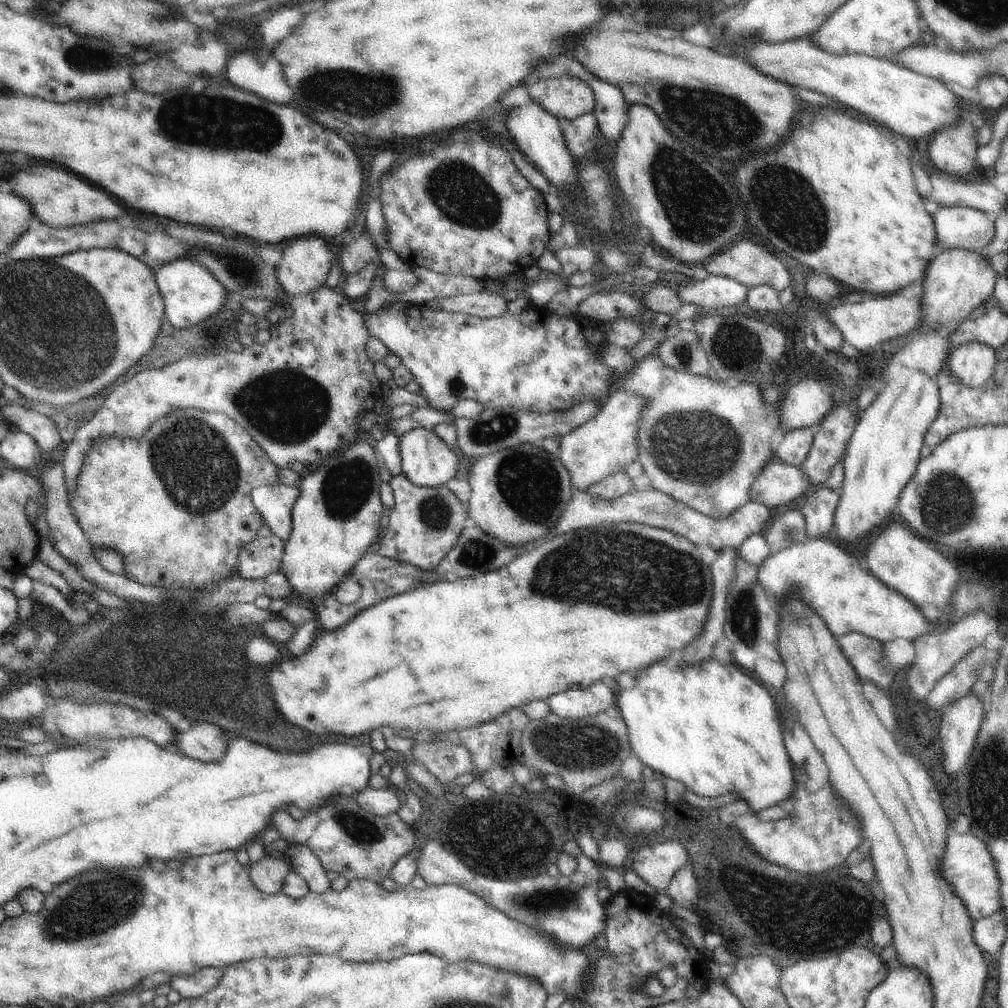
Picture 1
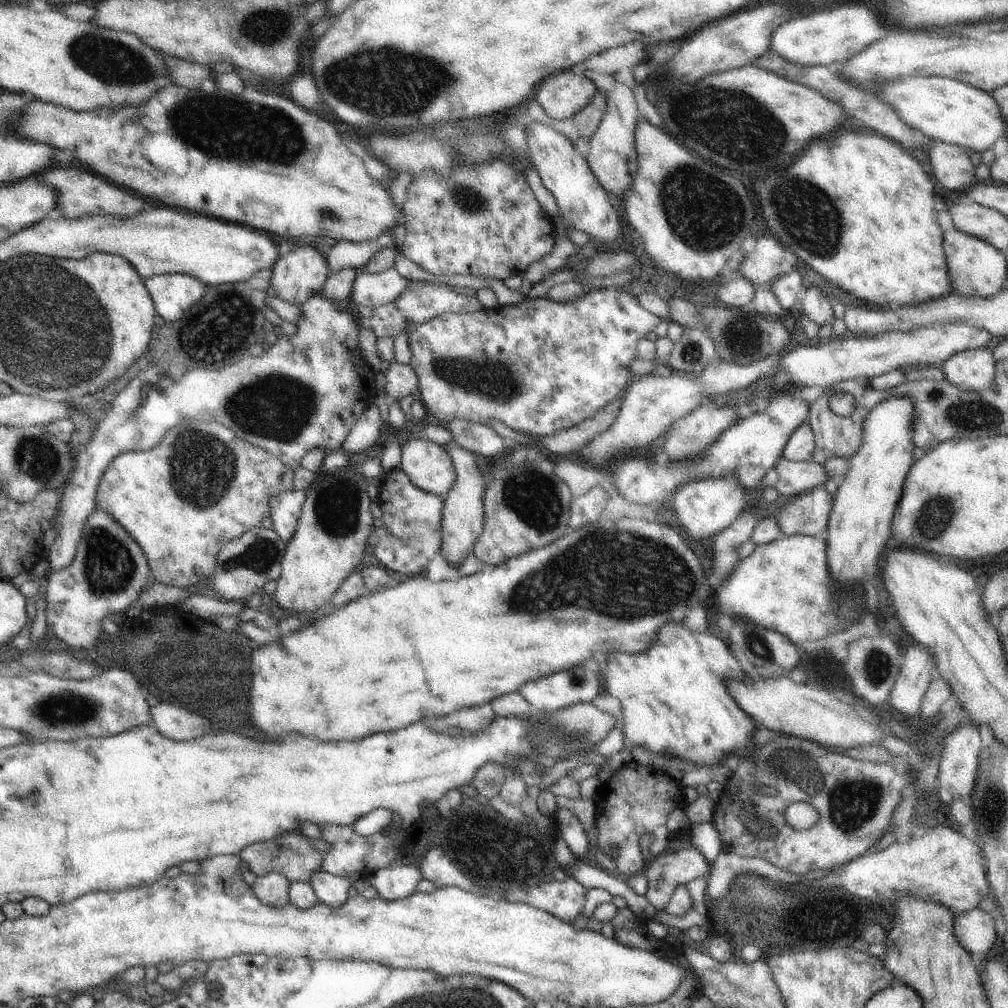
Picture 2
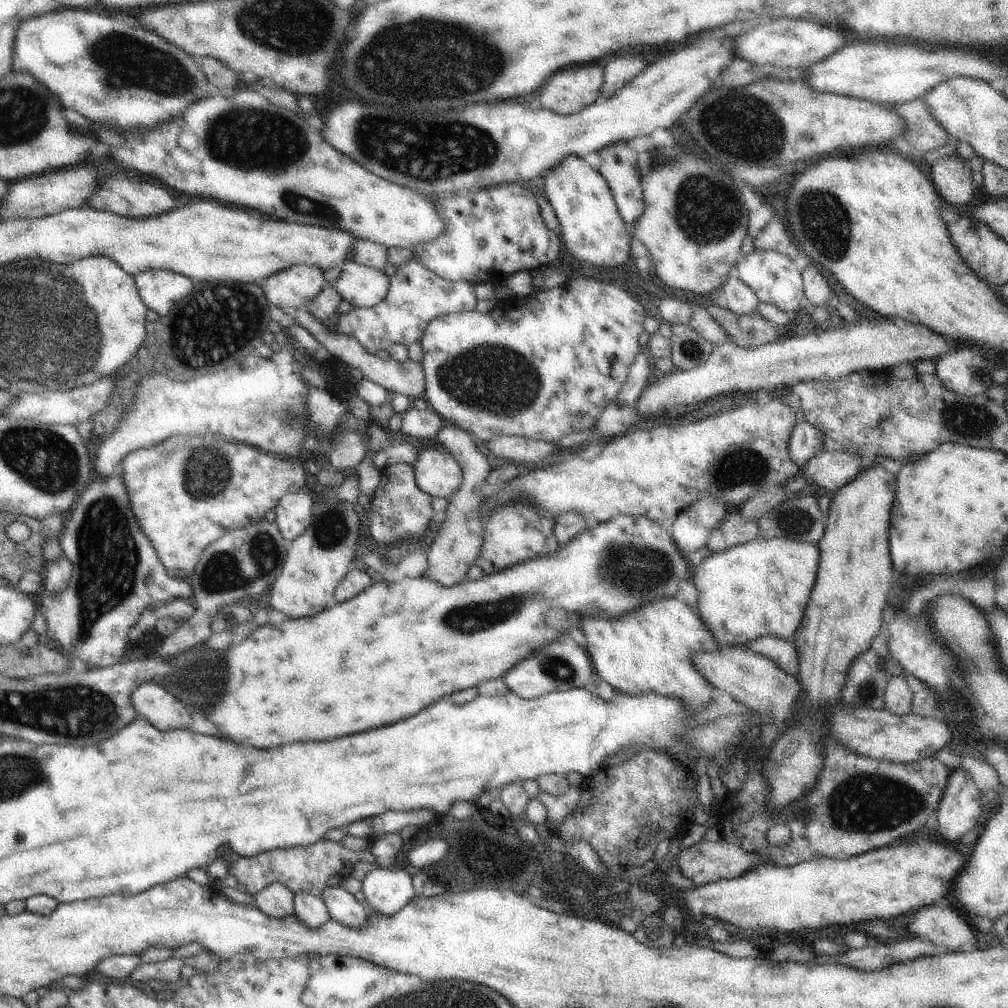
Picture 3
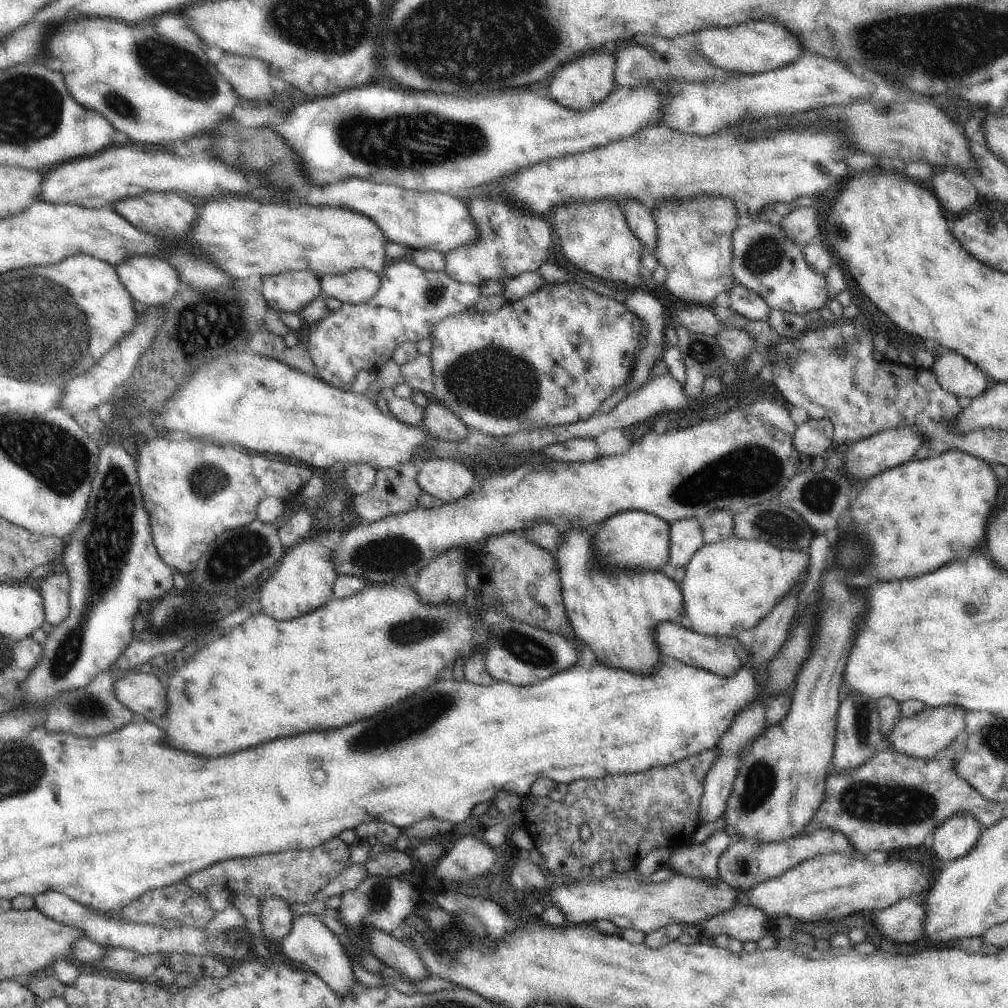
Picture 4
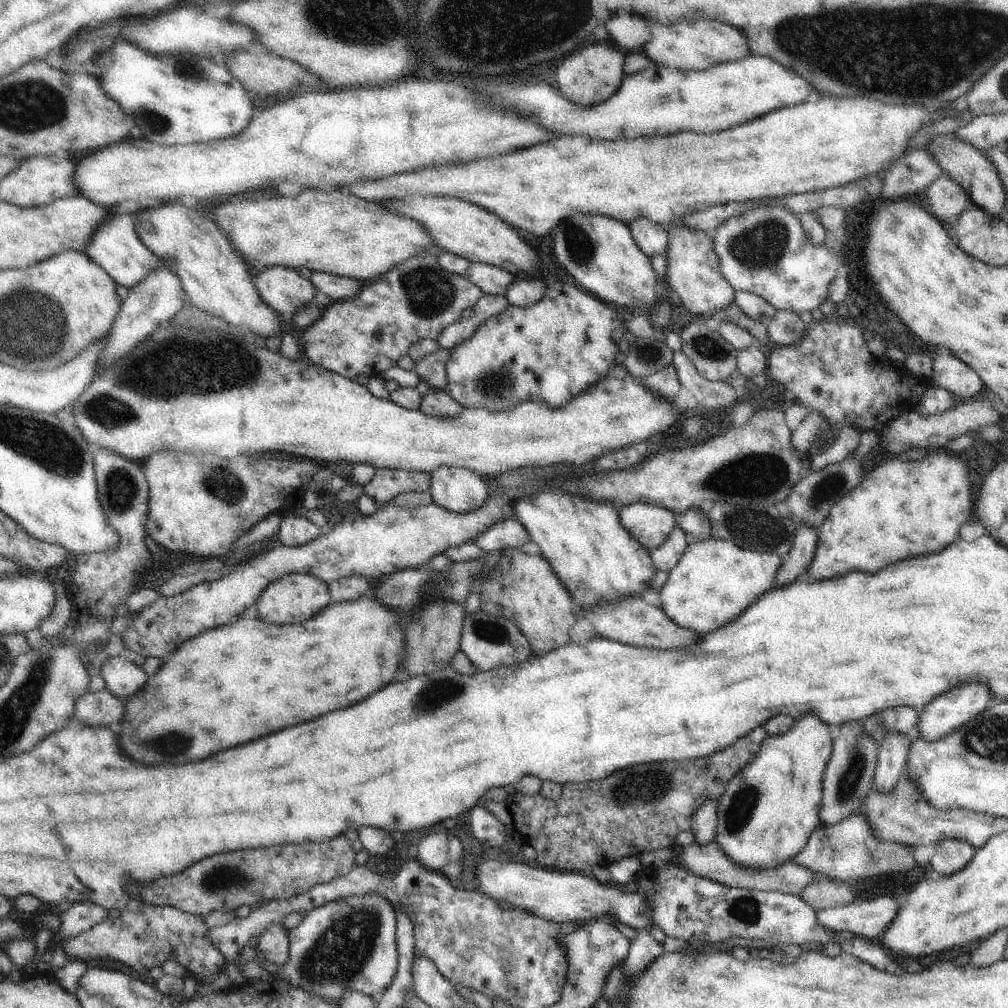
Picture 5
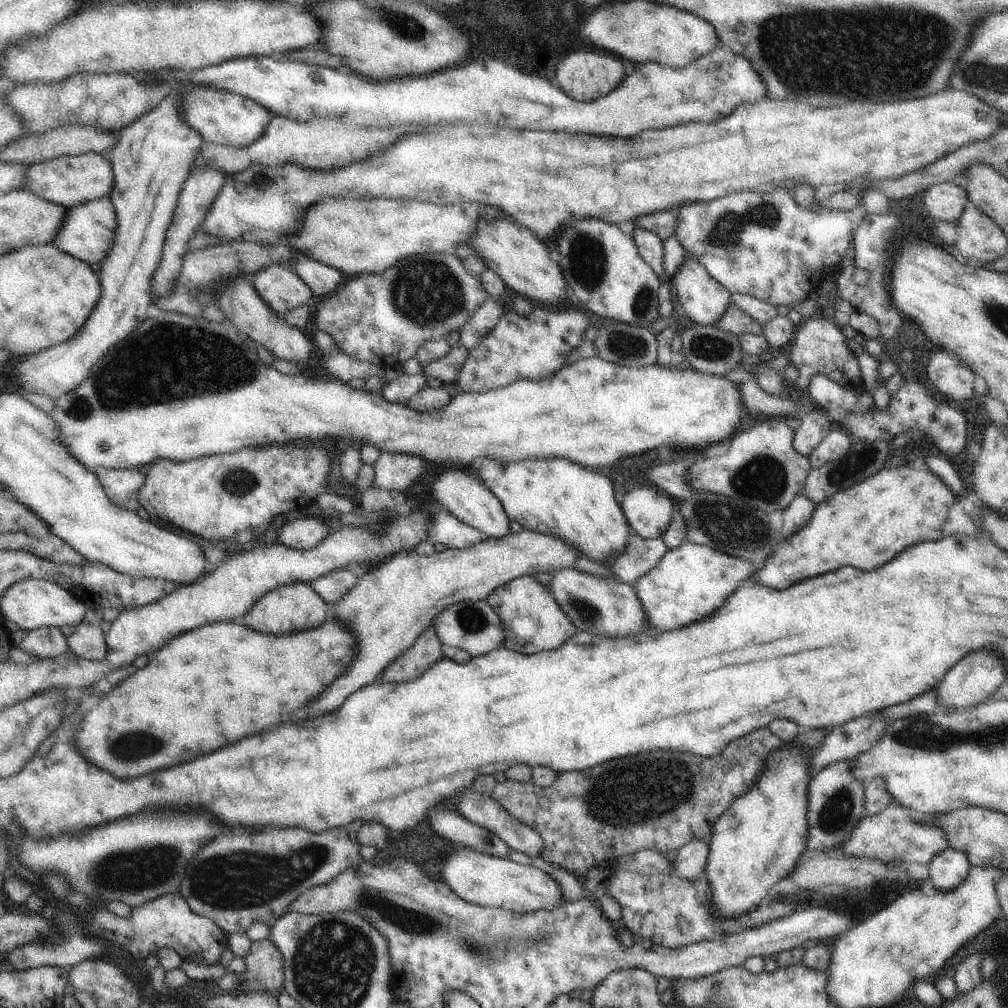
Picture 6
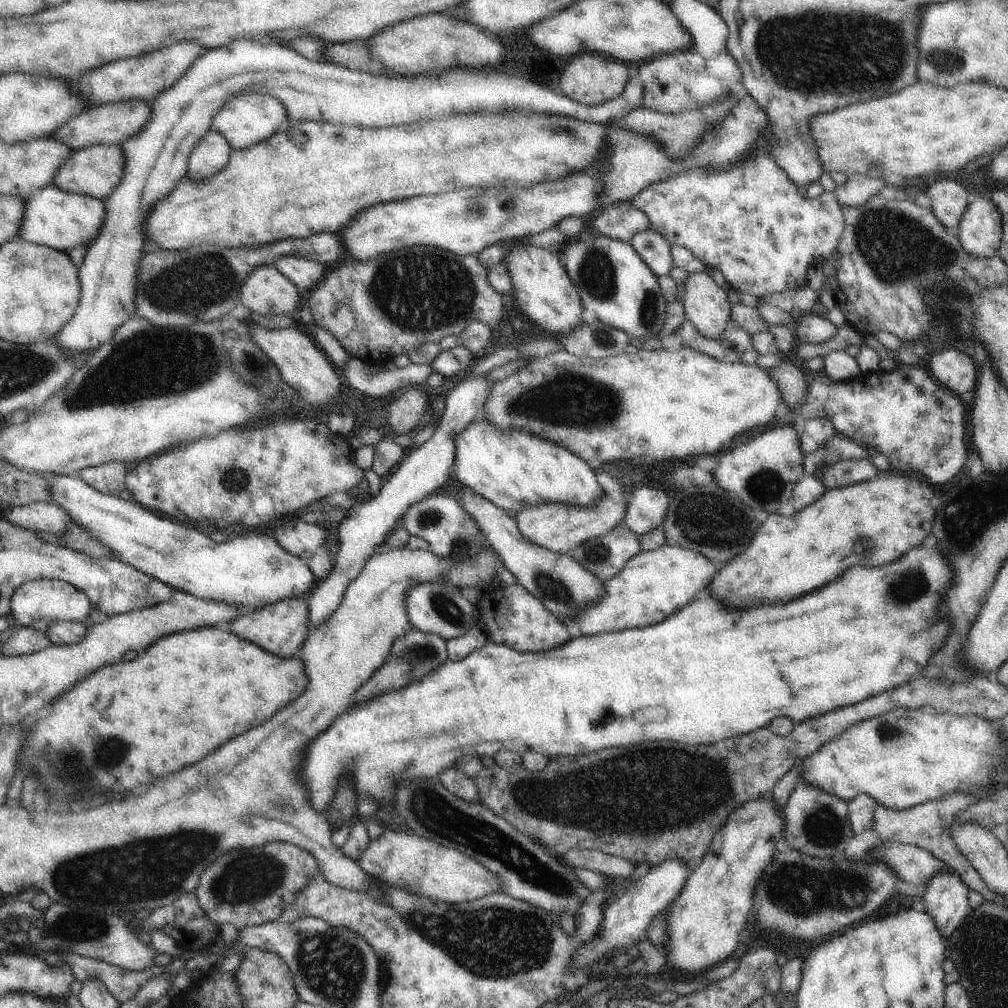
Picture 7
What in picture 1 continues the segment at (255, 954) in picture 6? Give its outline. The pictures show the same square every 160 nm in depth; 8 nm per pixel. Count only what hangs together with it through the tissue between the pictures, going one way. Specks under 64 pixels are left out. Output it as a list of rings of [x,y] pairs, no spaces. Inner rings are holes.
[[[266,854],[250,870],[250,878],[256,888],[269,895],[277,895],[283,890],[285,878],[292,868],[286,858],[277,859]]]

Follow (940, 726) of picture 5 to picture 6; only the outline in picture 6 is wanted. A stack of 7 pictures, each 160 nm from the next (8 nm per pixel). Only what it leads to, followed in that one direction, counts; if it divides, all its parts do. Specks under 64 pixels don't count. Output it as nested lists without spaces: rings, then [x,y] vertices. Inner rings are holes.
[[[974,652],[972,656],[966,656],[960,664],[956,664],[956,668],[952,668],[952,672],[948,672],[944,682],[938,686],[937,704],[940,705],[940,710],[948,711],[966,710],[980,706],[991,700],[1004,680],[1006,680],[1004,664],[1000,664],[996,656],[988,656],[988,652]]]

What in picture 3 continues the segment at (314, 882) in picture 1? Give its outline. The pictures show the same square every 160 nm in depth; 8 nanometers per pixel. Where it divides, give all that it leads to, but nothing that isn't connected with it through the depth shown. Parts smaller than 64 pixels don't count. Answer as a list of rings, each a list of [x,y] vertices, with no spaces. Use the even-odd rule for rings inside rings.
[[[327,885],[321,897],[326,904],[330,919],[336,920],[346,928],[354,928],[354,930],[364,928],[370,912],[342,886]]]

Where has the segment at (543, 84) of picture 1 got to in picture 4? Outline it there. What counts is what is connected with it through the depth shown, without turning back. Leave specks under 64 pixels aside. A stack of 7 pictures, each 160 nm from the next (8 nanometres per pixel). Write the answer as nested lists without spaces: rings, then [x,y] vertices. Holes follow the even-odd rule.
[[[592,52],[583,55],[570,63],[560,66],[552,75],[552,84],[548,90],[544,90],[543,94],[554,100],[557,104],[562,104],[565,108],[572,111],[586,111],[594,108],[596,104],[604,102],[613,91],[616,90],[616,82],[614,82],[616,70],[616,56],[604,54],[603,52]]]

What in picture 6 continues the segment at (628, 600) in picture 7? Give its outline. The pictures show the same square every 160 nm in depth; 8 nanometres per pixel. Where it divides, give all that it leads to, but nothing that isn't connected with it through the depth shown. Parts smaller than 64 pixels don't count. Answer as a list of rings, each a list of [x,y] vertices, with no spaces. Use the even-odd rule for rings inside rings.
[[[686,541],[670,549],[648,574],[635,582],[634,588],[648,613],[651,628],[664,632],[684,628],[714,614],[756,570],[756,564],[748,560],[730,556],[711,546]]]

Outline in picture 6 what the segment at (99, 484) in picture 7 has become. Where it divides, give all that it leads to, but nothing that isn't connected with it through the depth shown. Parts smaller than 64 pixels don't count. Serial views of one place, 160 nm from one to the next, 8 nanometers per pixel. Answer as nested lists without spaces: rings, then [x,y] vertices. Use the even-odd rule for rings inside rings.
[[[102,466],[95,468],[94,473],[112,504],[120,510],[134,513],[140,510],[138,495],[145,483],[145,474],[140,468],[109,469]]]

